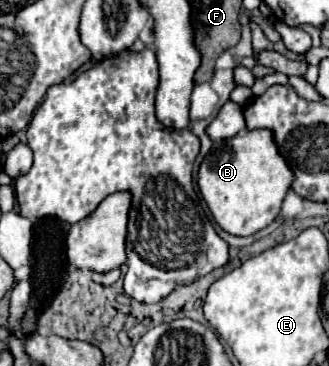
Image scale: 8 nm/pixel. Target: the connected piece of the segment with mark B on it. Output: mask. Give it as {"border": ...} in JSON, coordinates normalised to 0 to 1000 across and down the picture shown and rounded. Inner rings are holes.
{"border":[[[745,355],[714,366],[708,377],[647,388],[641,415],[623,426],[599,475],[599,508],[611,519],[617,546],[635,557],[635,574],[653,607],[684,634],[714,645],[763,645],[787,634],[793,623],[818,617],[842,596],[854,557],[872,525],[884,519],[891,492],[897,492],[897,475],[884,470],[878,448],[860,437],[848,399],[836,393],[836,366],[824,355]]]}

